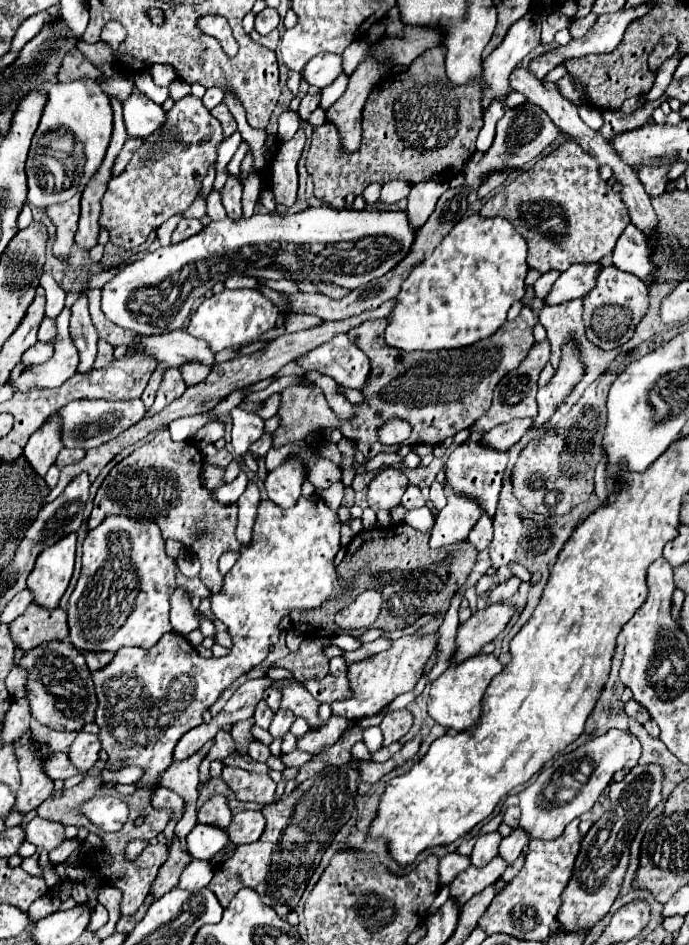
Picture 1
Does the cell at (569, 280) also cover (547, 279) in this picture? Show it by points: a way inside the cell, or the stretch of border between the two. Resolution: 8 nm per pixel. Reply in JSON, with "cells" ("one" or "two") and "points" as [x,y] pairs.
{"cells":"two","points":[[533,286],[535,294],[539,298],[545,298],[558,280],[558,277],[560,277],[561,272]]}

